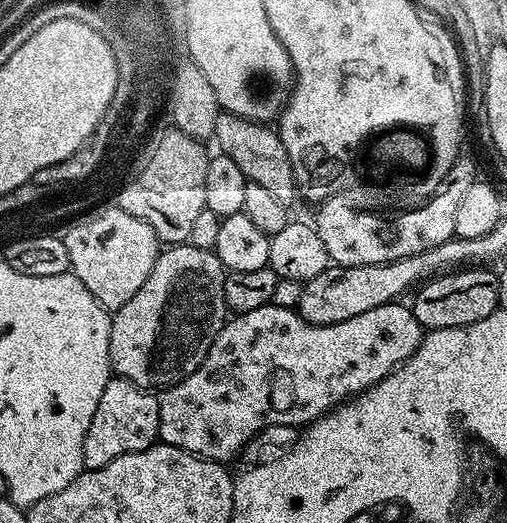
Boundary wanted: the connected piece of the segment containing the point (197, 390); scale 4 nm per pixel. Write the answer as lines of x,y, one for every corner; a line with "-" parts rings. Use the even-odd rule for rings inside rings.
399,300
390,302
389,304
381,304
381,308
369,308
369,312
361,312
361,316
353,316
350,320
341,320
337,324
329,324
328,326
313,324
309,320
305,320
299,315
298,309
279,307
274,304
262,306
261,308
253,308
253,312
245,312
244,314
235,314
228,317
221,328
221,332
213,340
213,344
209,348
205,360
197,368
197,372
185,376
185,380
181,380
176,386
166,387
158,395
158,441
181,448
185,452
195,454
199,458
207,458
210,462
227,464
230,463
230,458
236,457
238,459
249,442
254,437
257,437
263,429
269,428
270,425
293,425
303,428
312,422
316,422
328,410
343,405
344,402
354,398
362,390
367,390
370,386
376,386
378,382
385,380
385,376
392,374
402,362
409,360
409,356
413,356
413,352
419,346
425,330
424,327
419,325
414,309
410,305
402,306
403,304

